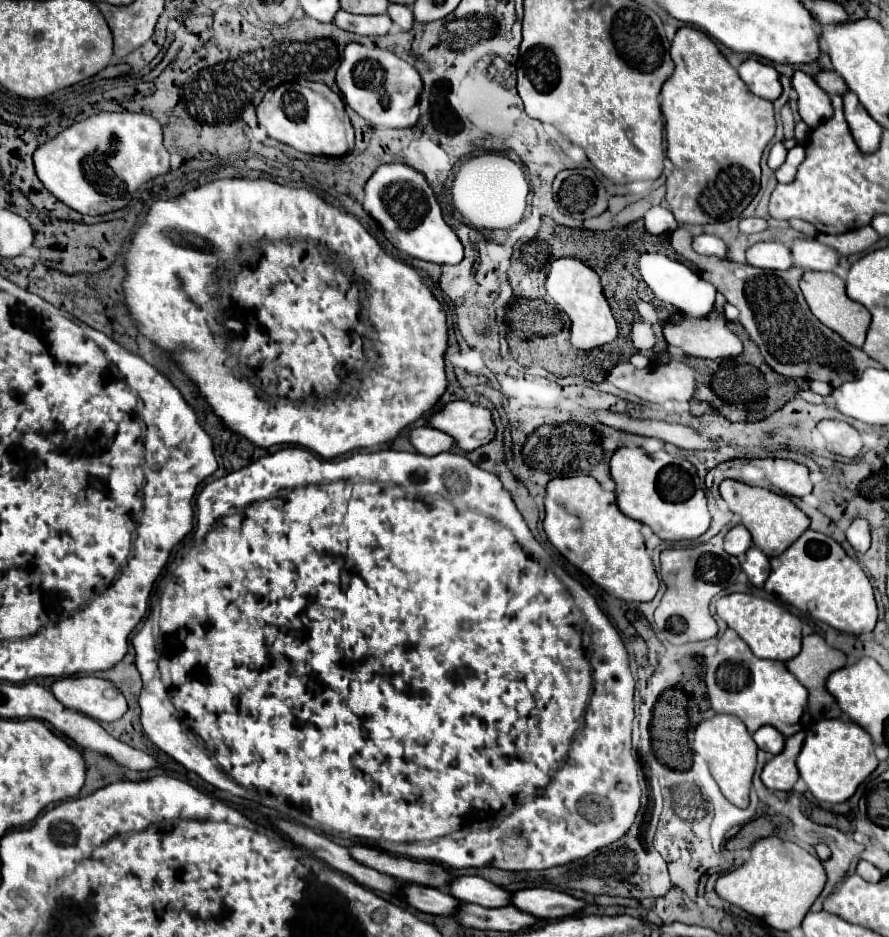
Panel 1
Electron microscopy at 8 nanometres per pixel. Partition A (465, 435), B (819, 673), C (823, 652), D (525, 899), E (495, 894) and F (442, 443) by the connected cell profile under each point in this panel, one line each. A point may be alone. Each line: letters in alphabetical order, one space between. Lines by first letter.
A
B C
D
E
F

